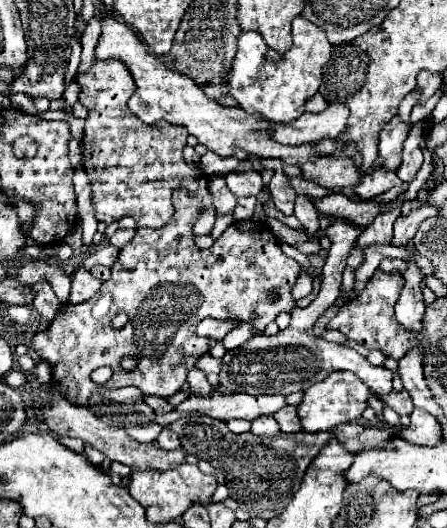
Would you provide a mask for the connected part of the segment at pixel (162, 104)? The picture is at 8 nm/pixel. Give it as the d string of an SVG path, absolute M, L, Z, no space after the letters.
M105 18L101 22L103 22L103 34L95 48L95 58L97 60L115 58L127 64L137 84L137 94L133 94L129 108L143 122L155 124L159 120L165 120L177 126L187 126L187 132L195 136L199 144L207 146L207 150L215 152L221 158L233 156L237 148L257 158L279 158L291 166L303 166L307 160L315 162L319 158L313 144L283 146L275 142L271 138L271 122L267 122L265 118L259 118L259 114L257 116L243 114L239 108L225 108L225 106L219 106L215 100L207 98L203 90L189 76L169 70L155 54L151 54L147 46L137 38L137 34L127 24L117 22L113 18Z

